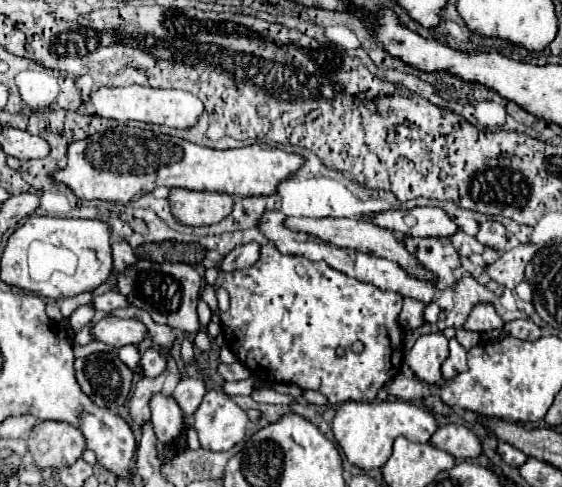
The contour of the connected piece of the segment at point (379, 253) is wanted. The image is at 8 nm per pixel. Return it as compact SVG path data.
M286 217L284 219L284 225L292 231L298 231L298 233L308 233L308 235L314 235L322 241L328 241L336 247L348 247L348 249L356 249L356 251L362 251L362 253L370 253L370 255L376 255L376 257L384 257L384 259L390 259L390 261L396 261L398 265L402 265L412 277L422 277L422 279L432 279L434 275L428 273L424 267L420 267L416 263L416 259L404 249L404 245L396 239L396 235L392 235L388 229L380 229L376 227L374 223L368 223L366 219L312 219L312 217Z

